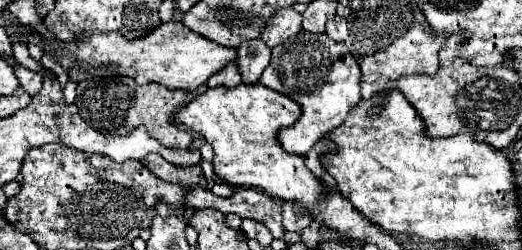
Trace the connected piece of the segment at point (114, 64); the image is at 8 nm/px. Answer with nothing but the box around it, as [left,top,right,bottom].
[45,22,237,92]

